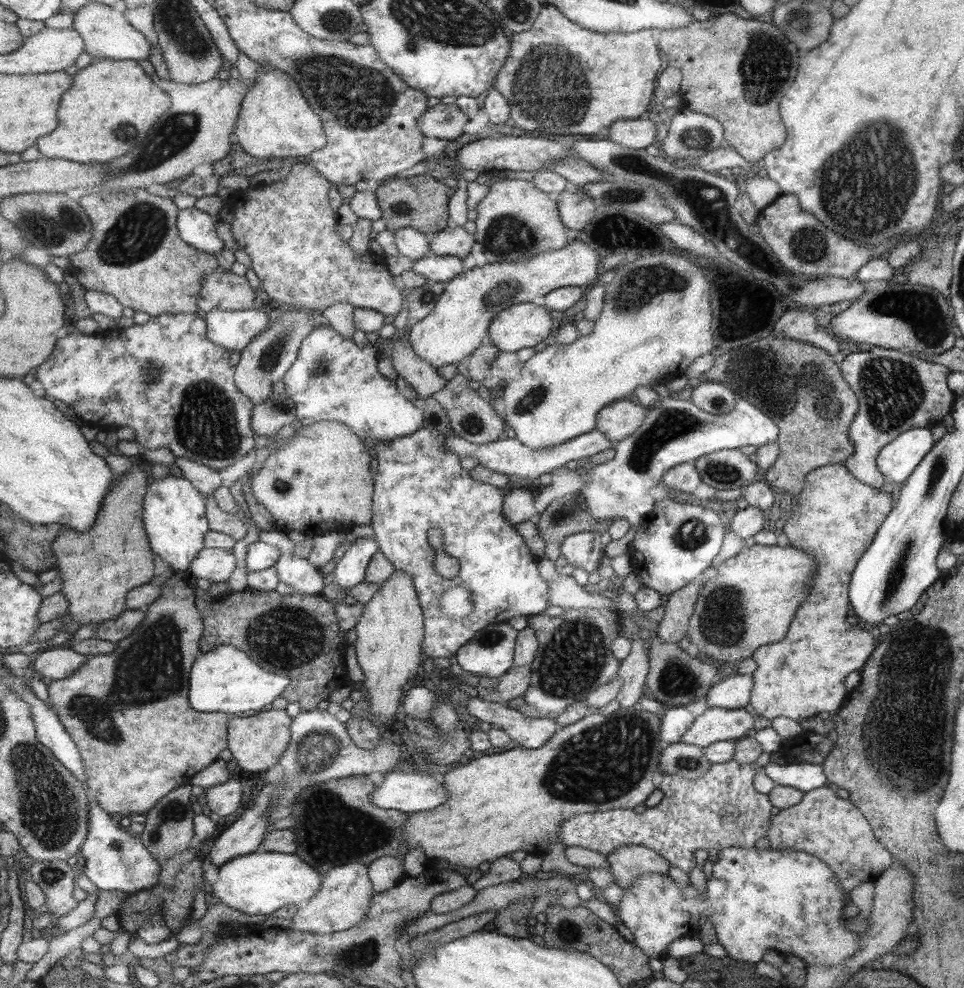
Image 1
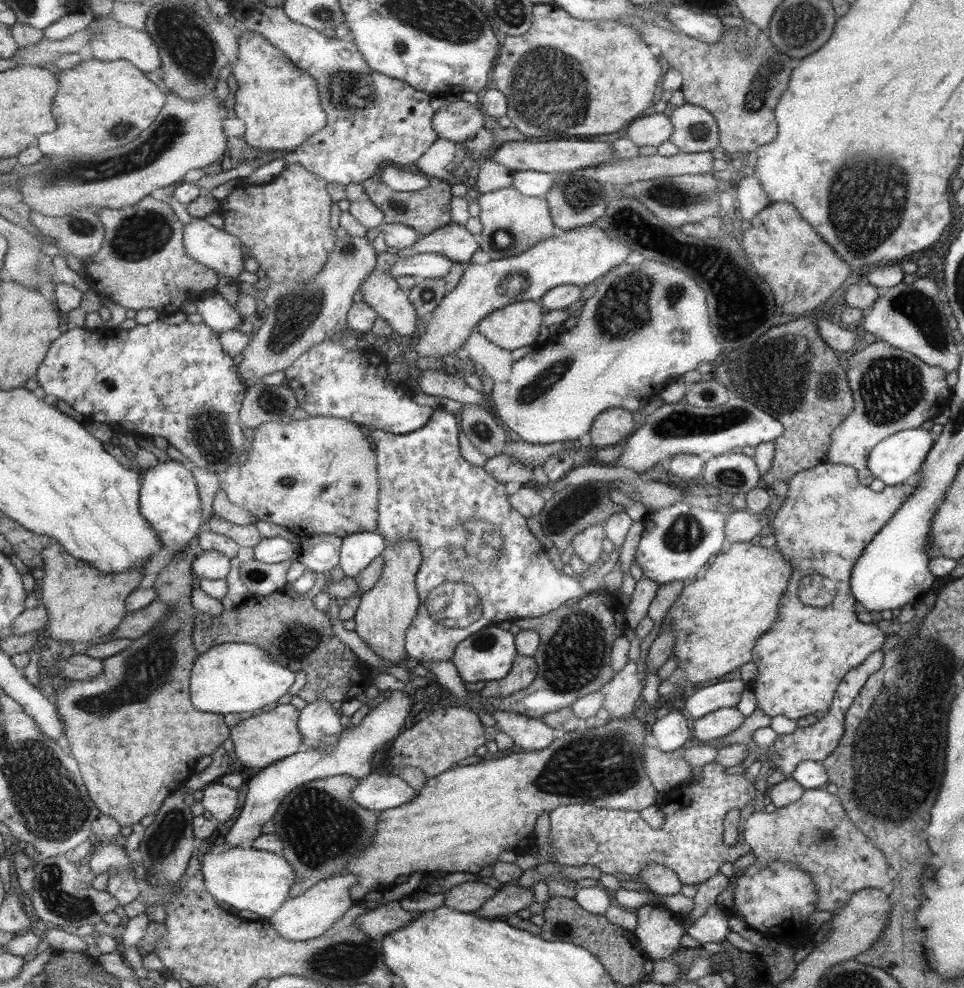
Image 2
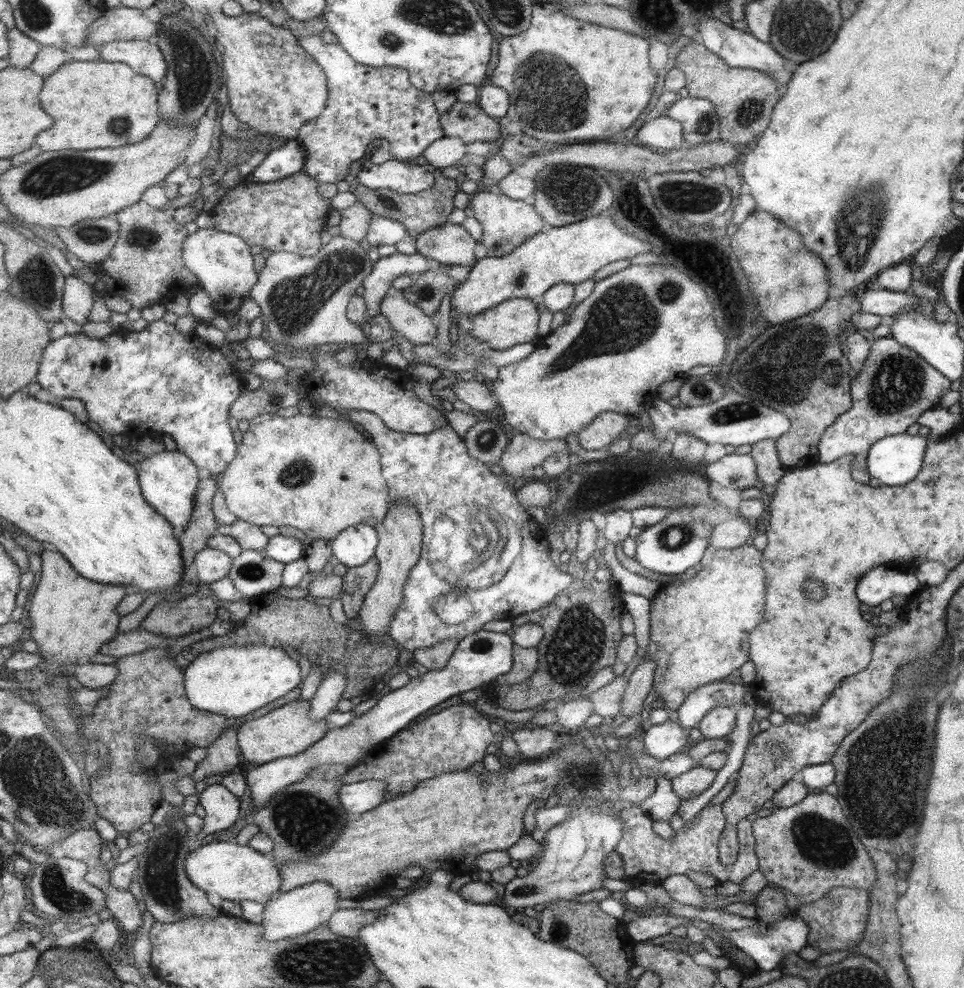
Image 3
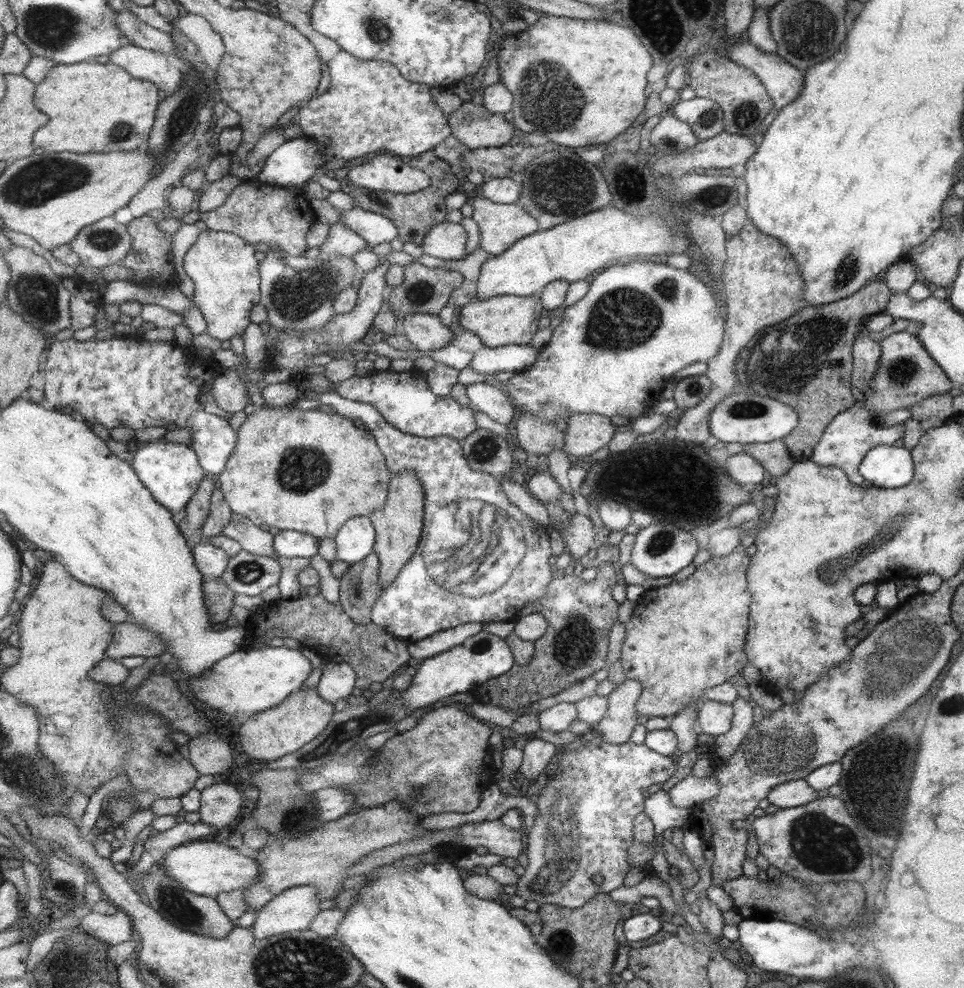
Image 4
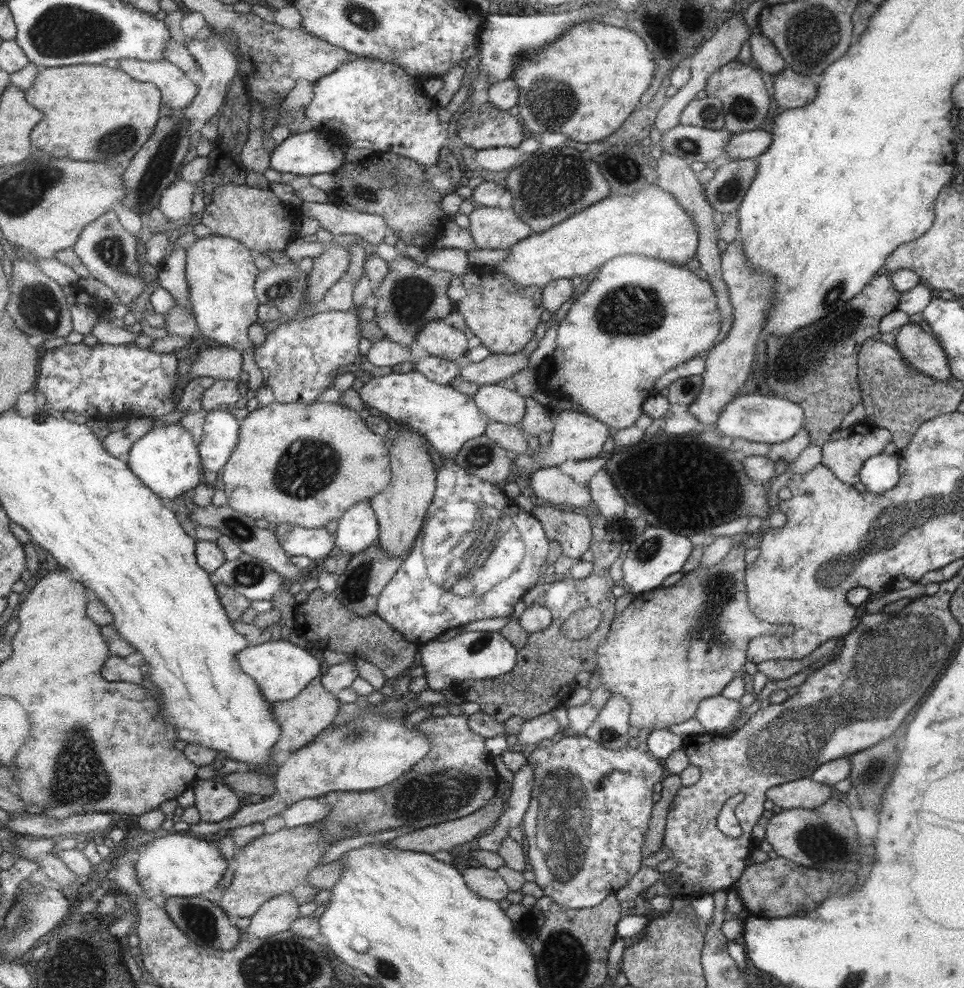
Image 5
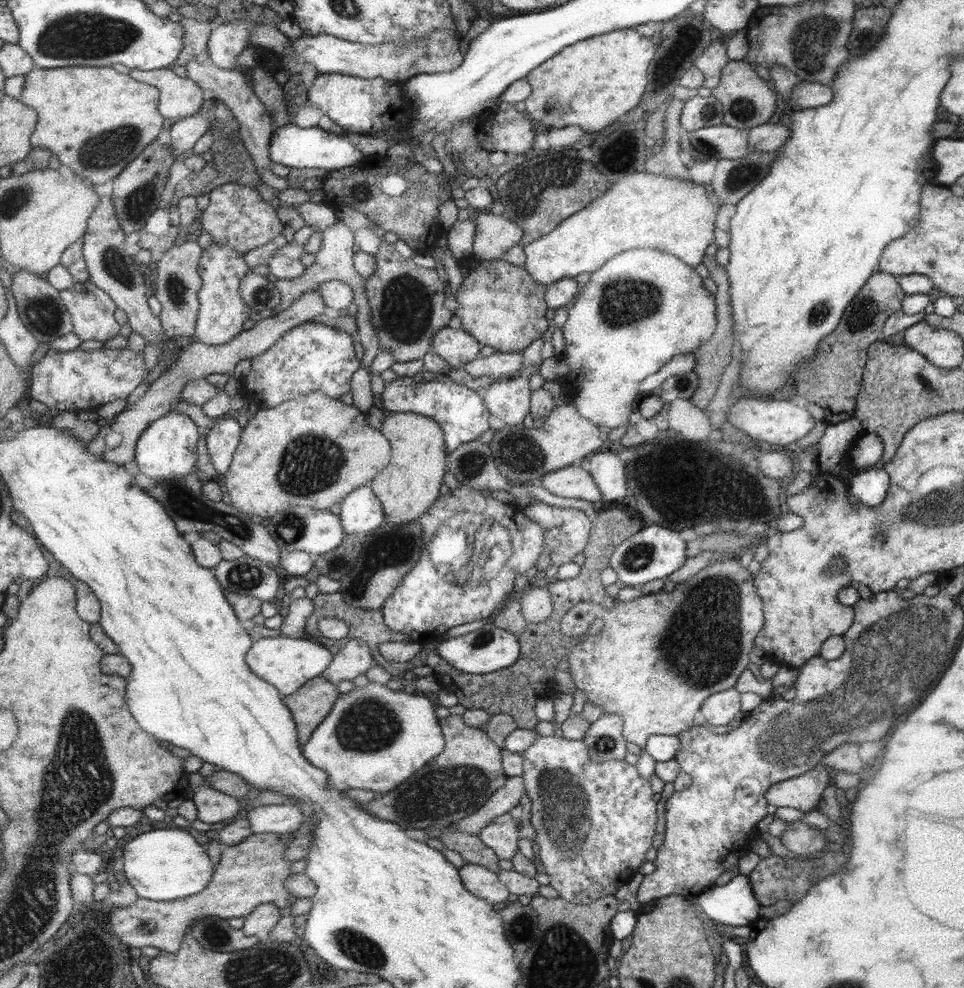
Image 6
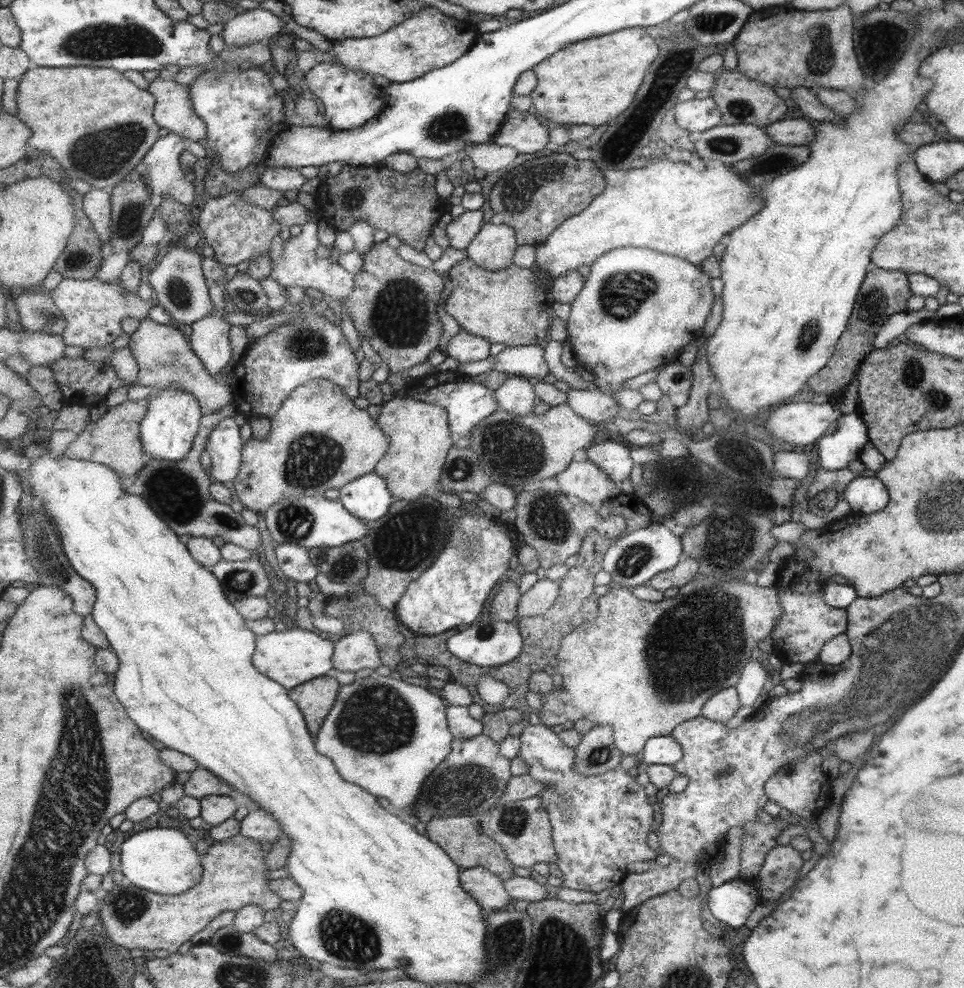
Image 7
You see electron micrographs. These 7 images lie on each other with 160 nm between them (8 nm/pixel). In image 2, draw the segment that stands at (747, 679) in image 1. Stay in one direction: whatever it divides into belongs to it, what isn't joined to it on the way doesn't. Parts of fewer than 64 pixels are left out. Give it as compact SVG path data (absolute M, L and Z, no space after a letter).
M737 679L702 687L685 698L683 712L694 720L720 708L733 708L737 706L745 686L741 679Z

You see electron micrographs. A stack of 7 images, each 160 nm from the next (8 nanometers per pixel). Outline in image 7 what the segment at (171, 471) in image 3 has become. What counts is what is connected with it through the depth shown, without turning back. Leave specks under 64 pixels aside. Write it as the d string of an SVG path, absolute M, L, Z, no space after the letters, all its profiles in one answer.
M175 387L161 391L152 391L152 401L147 416L142 422L142 442L145 453L153 459L163 461L185 461L191 453L196 436L200 433L200 422L204 411L200 402L189 393Z

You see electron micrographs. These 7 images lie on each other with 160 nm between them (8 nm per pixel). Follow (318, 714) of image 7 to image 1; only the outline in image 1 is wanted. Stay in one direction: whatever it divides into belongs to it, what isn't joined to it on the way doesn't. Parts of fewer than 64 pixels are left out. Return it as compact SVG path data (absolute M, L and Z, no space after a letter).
M270 709L250 717L231 718L228 726L228 749L238 766L247 772L263 772L275 766L292 741L293 721L285 709Z

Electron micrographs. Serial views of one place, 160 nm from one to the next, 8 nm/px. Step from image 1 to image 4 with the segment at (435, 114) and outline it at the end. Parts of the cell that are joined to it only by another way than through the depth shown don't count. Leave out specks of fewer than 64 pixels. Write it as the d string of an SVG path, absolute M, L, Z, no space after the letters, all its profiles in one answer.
M464 98L462 104L447 116L451 136L469 150L500 147L508 143L517 130L499 114L488 112L479 104Z

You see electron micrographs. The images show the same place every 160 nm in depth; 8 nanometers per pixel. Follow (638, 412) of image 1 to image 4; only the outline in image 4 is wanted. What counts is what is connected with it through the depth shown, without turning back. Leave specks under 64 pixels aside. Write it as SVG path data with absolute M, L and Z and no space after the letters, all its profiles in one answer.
M593 413L573 414L567 418L561 450L573 462L581 462L583 456L593 454L612 441L613 430L609 417Z

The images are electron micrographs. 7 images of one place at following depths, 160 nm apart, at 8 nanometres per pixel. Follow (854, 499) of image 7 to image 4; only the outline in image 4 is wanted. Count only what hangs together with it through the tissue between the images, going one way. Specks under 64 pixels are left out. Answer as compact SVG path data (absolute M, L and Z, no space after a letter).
M877 446L860 462L860 474L873 487L899 488L915 476L915 463L909 450L899 446Z

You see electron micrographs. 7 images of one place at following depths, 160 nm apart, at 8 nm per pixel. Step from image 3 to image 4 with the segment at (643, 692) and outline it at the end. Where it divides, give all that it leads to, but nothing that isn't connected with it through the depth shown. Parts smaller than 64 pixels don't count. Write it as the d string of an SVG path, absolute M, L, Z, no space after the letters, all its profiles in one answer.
M625 679L607 695L608 707L603 718L596 723L595 735L601 736L603 742L623 744L629 741L631 730L637 724L635 703L641 694L639 681Z

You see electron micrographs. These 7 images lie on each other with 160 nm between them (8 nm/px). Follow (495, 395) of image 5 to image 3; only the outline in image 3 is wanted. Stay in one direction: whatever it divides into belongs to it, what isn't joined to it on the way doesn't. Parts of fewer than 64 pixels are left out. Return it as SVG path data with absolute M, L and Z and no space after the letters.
M474 379L467 382L454 382L447 388L451 388L453 394L478 415L493 410L493 407L497 405L490 386L478 383Z

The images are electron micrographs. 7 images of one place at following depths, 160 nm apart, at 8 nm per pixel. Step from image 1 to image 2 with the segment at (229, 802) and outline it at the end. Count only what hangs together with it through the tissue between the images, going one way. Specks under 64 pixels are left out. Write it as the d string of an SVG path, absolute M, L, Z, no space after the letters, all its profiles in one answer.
M212 782L204 788L202 805L217 822L227 822L239 810L237 791L229 786Z

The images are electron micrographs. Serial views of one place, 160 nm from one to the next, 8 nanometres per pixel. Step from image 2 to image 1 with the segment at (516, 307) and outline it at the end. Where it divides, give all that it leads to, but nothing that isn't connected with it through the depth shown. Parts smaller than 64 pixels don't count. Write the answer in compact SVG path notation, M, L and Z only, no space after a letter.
M532 303L509 306L493 319L487 340L501 352L513 352L521 348L535 348L537 342L547 340L551 332L551 318L547 308Z

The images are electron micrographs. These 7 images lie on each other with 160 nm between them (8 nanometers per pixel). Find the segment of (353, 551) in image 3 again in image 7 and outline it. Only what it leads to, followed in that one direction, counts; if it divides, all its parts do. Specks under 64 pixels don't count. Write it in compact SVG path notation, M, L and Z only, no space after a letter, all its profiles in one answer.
M376 471L350 482L339 492L344 507L365 522L381 520L383 516L387 516L395 500L388 482Z

